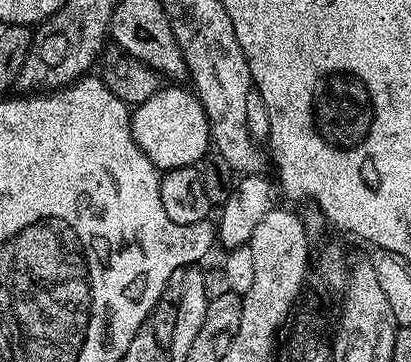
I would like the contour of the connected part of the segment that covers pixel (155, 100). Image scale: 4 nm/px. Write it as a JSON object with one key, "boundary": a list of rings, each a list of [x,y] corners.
{"boundary":[[[163,86],[147,102],[132,109],[131,134],[158,170],[192,168],[210,151],[209,119],[197,93],[185,86]]]}

